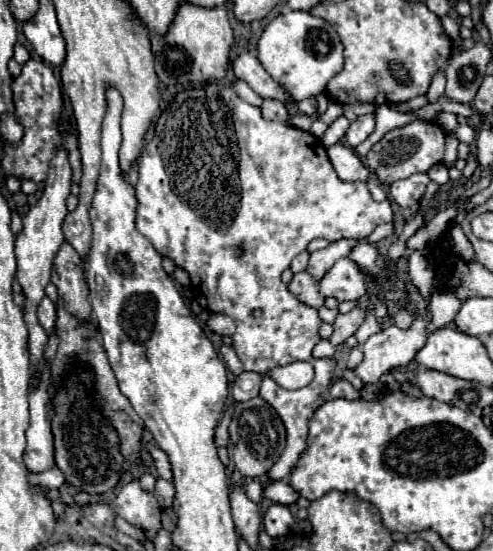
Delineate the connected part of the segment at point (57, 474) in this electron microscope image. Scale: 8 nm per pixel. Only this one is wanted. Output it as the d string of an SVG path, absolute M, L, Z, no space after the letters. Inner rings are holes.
M55 465L53 469L47 469L43 473L31 474L29 476L29 483L41 483L41 485L47 485L49 489L59 489L63 483L65 483L65 475L63 471Z

